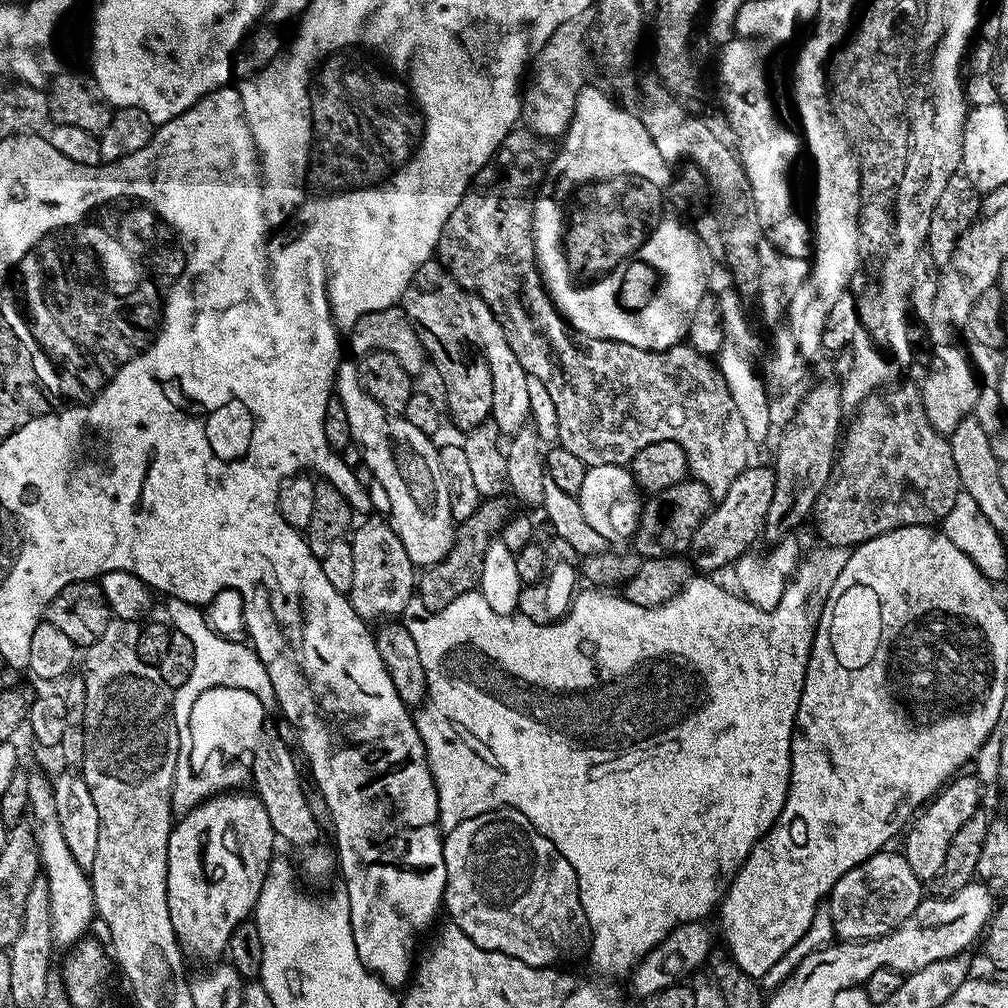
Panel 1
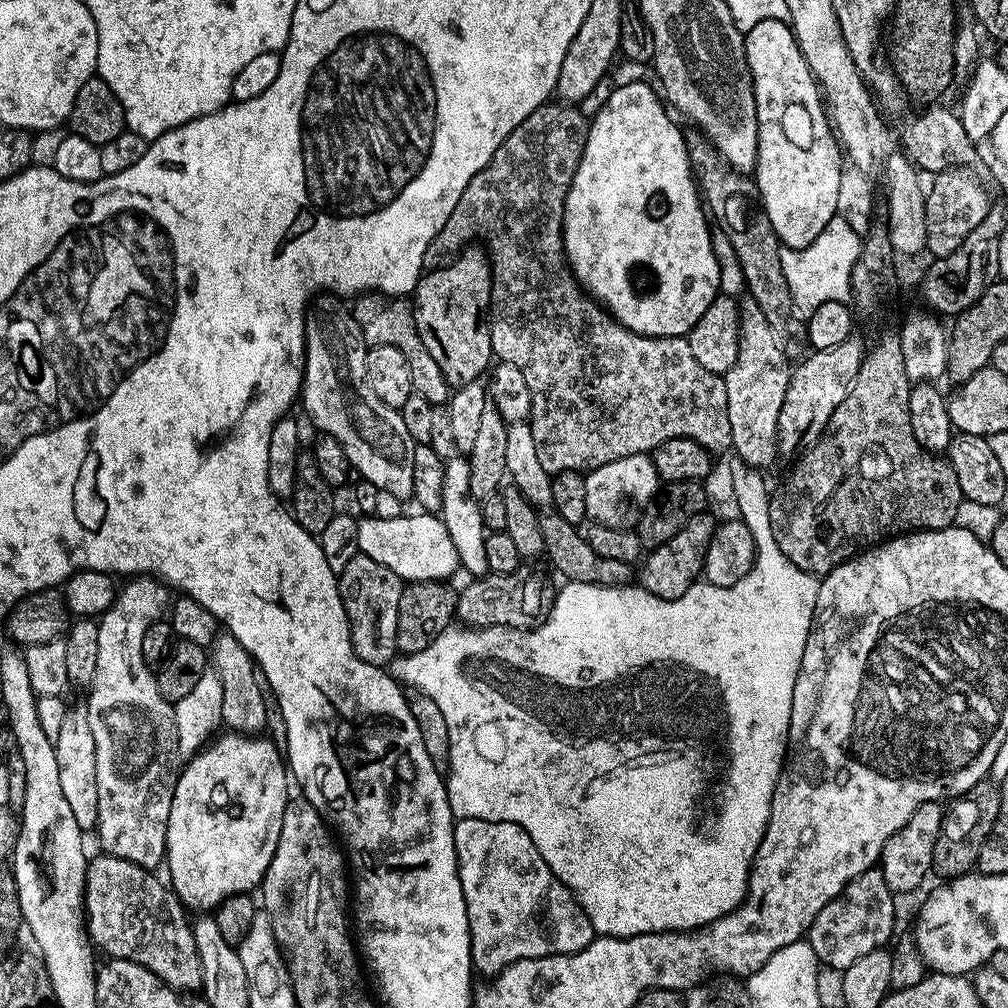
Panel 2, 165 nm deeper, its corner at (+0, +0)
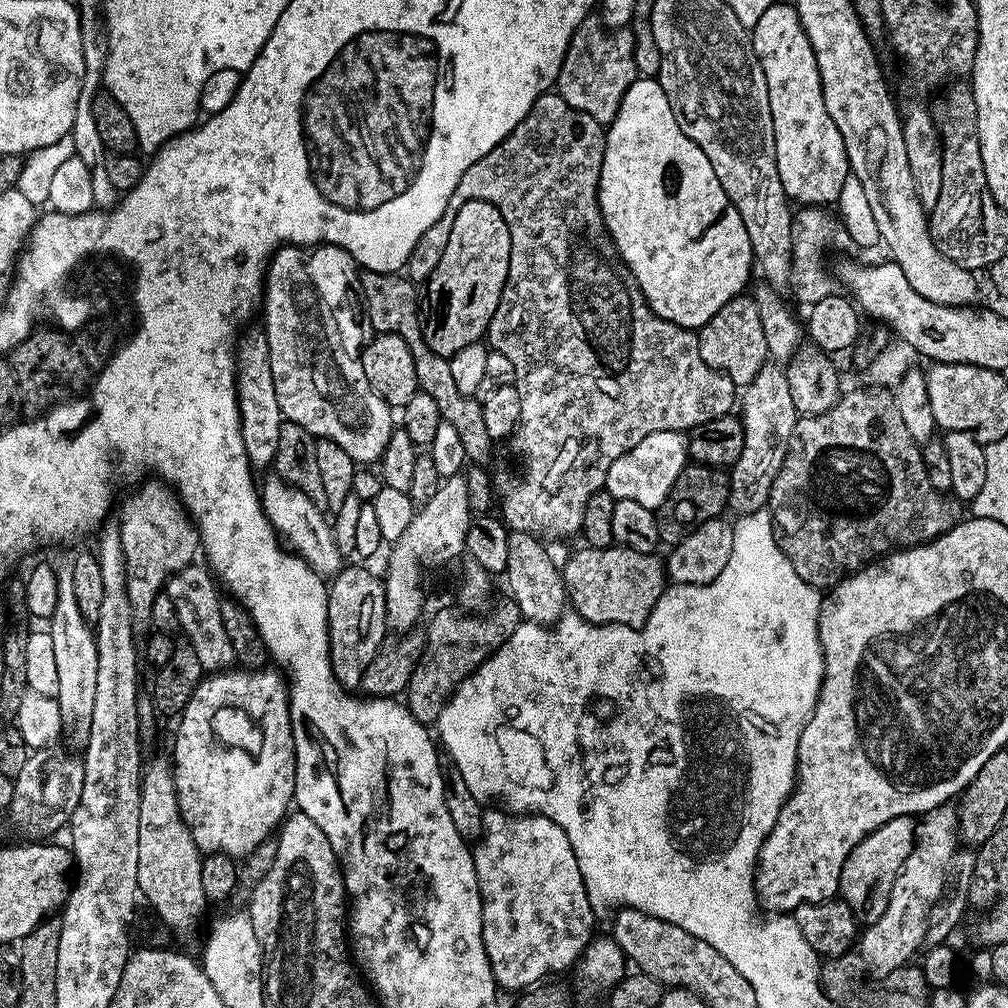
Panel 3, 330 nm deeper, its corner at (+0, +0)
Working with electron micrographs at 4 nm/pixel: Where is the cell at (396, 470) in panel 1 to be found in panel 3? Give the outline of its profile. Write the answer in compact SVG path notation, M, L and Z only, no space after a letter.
M333 244L280 248L266 265L263 308L262 331L268 339L270 374L274 374L274 394L278 394L285 421L302 426L317 438L338 442L357 465L375 465L390 442L394 412L366 382L366 370L362 370L360 354L366 343L364 328L366 332L369 323L356 259L345 248Z

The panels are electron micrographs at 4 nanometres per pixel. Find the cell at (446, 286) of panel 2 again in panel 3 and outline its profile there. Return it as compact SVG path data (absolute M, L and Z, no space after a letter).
M471 200L456 212L454 226L450 226L450 238L446 242L446 250L441 252L434 265L430 278L426 281L428 288L428 305L422 308L422 327L424 341L430 350L439 356L451 358L458 350L466 350L466 346L481 343L485 339L490 322L498 310L498 302L504 297L504 283L508 277L510 266L510 230L506 226L506 218L494 206L485 200Z

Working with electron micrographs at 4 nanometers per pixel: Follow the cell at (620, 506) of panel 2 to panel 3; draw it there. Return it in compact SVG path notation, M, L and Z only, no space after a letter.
M683 431L649 434L638 446L634 446L628 453L622 454L622 458L613 462L606 474L604 488L617 501L629 500L659 510L662 502L666 502L678 474L682 474L689 460L688 442Z

